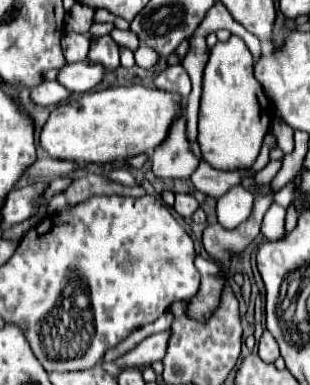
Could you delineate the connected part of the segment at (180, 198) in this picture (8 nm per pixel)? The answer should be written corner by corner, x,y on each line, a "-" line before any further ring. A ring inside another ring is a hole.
175,193
175,211
181,215
181,217
191,217
195,211
197,211
197,207
199,207
199,203
197,203
197,199
193,197
193,195
189,195
189,193

